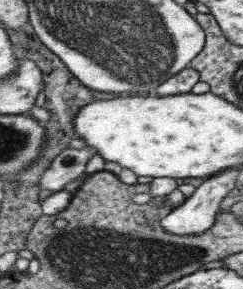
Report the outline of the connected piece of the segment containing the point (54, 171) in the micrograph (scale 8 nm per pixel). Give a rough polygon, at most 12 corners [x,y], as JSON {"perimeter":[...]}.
{"perimeter":[[90,146],[67,148],[44,168],[39,190],[60,191],[85,176]]}

